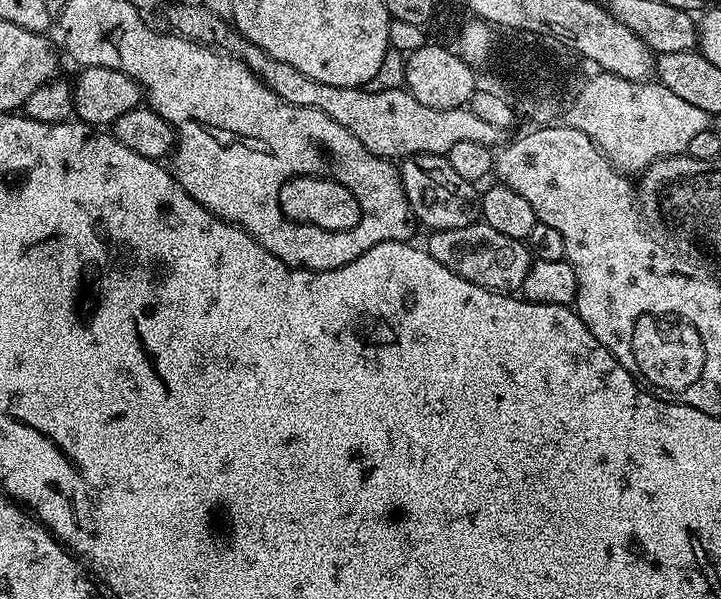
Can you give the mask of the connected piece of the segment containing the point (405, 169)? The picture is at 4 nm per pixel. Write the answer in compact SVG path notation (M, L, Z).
M418 154L405 156L399 161L400 181L406 190L408 205L412 207L413 217L420 220L432 232L455 230L470 226L481 219L480 197L477 185L466 182L450 166L447 156Z

